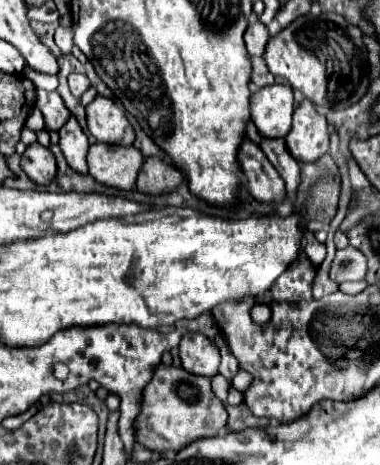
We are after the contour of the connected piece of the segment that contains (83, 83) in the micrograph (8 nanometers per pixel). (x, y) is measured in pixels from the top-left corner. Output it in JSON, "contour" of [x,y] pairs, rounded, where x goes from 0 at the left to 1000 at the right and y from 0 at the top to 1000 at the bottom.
{"contour":[[[184,157],[179,178],[184,178],[184,196],[189,196],[189,204],[195,204],[200,213],[211,213],[216,200],[237,187],[232,166],[226,166],[226,161],[211,161],[211,157]]]}

